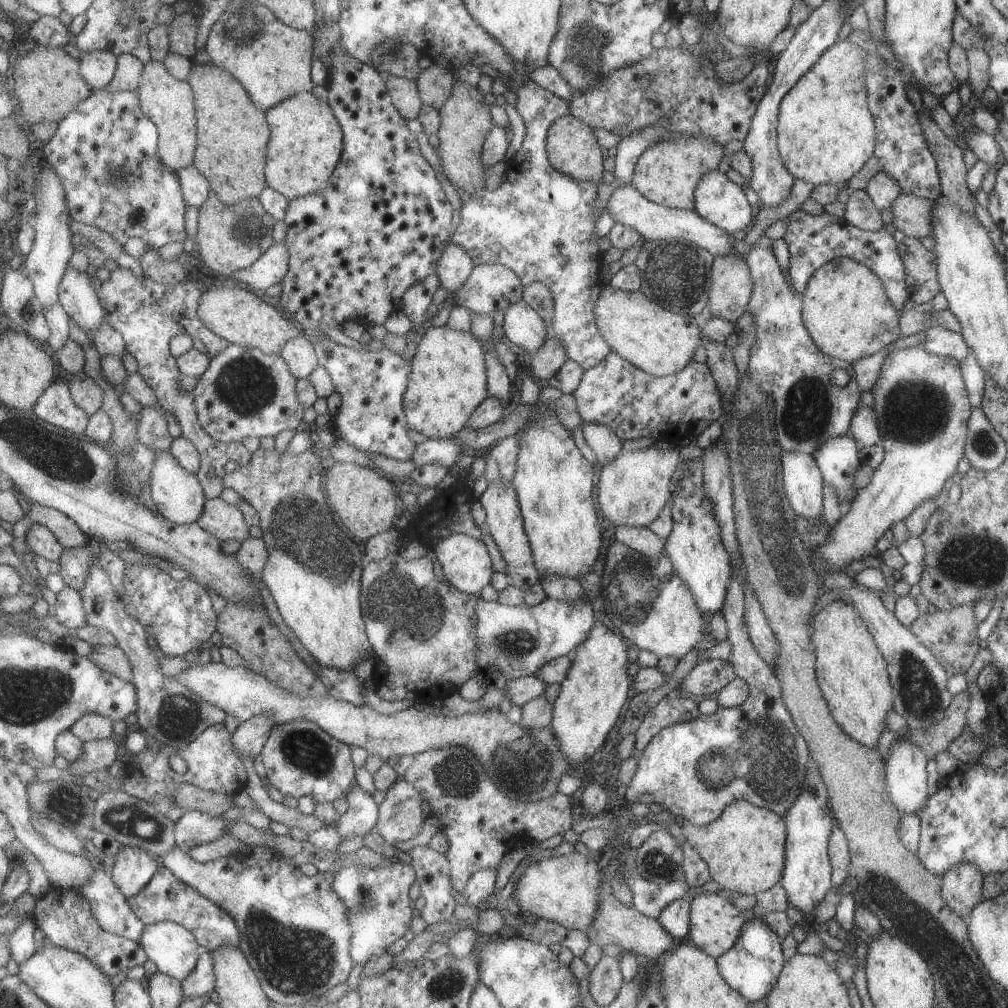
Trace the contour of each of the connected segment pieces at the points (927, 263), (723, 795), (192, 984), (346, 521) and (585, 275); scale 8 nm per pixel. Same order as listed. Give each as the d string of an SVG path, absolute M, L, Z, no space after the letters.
M906 237L896 243L903 268L908 298L917 305L929 302L940 291L936 275L936 260L932 250L925 249L920 239Z
M731 567L731 576L725 591L722 607L726 622L727 640L731 645L730 663L736 677L748 686L748 695L743 704L736 707L718 707L713 714L699 715L688 723L675 723L661 729L647 743L639 758L637 768L625 791L623 804L635 804L643 794L653 794L654 804L662 806L674 816L689 821L695 826L703 826L715 820L726 806L733 801L744 800L765 810L784 816L801 792L806 772L814 766L805 739L793 724L789 711L784 705L780 682L772 668L765 664L750 643L744 623L744 590L742 578Z
M204 950L194 971L183 982L183 1001L209 995L216 990L216 982L214 956L209 950Z
M335 462L328 469L328 494L340 523L364 542L394 527L401 514L401 502L395 485L374 465Z
M533 81L524 84L515 93L517 94L515 108L523 118L526 128L522 146L506 162L506 180L494 191L477 189L467 192L451 184L464 202L461 221L453 232L452 242L466 249L476 265L495 263L508 266L521 277L525 286L533 283L550 286L556 302L556 317L549 325L551 335L563 341L568 350L569 359L579 362L582 369L590 369L597 363L601 363L611 351L610 345L607 344L594 321L594 306L601 291L601 282L599 282L601 254L597 248L597 234L595 234L597 218L593 218L593 206L589 206L587 202L595 204L597 186L595 183L580 181L562 173L554 167L554 164L551 164L547 150L548 134L558 118L572 114L569 104Z

